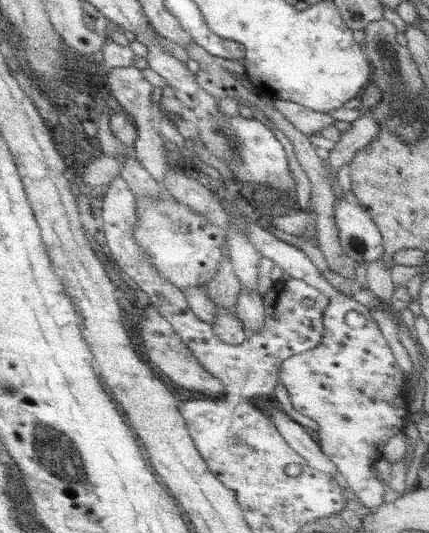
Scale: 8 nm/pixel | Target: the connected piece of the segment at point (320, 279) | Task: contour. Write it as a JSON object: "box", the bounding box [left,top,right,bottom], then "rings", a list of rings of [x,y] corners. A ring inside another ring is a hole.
{"box":[244,218,411,511],"rings":[[[246,218],[246,223],[244,223],[244,234],[248,237],[248,242],[251,242],[263,257],[270,259],[283,272],[288,272],[291,279],[304,281],[306,285],[318,289],[324,297],[328,297],[328,307],[323,317],[323,338],[320,345],[318,348],[286,359],[280,365],[277,374],[280,383],[288,391],[294,409],[318,424],[316,441],[320,443],[326,457],[337,467],[337,471],[344,476],[346,485],[356,495],[355,500],[362,504],[362,511],[372,511],[384,503],[384,485],[376,478],[371,466],[381,465],[384,444],[400,430],[404,431],[406,421],[411,418],[408,403],[403,395],[404,373],[396,366],[396,359],[388,347],[388,342],[380,331],[379,325],[371,316],[370,309],[344,295],[342,289],[332,287],[306,256],[306,253],[294,245],[284,243],[282,239],[278,239],[266,229],[262,229],[249,218]],[[350,311],[357,311],[364,315],[366,324],[358,328],[348,326],[344,319],[346,319],[346,313],[350,313]]]}

